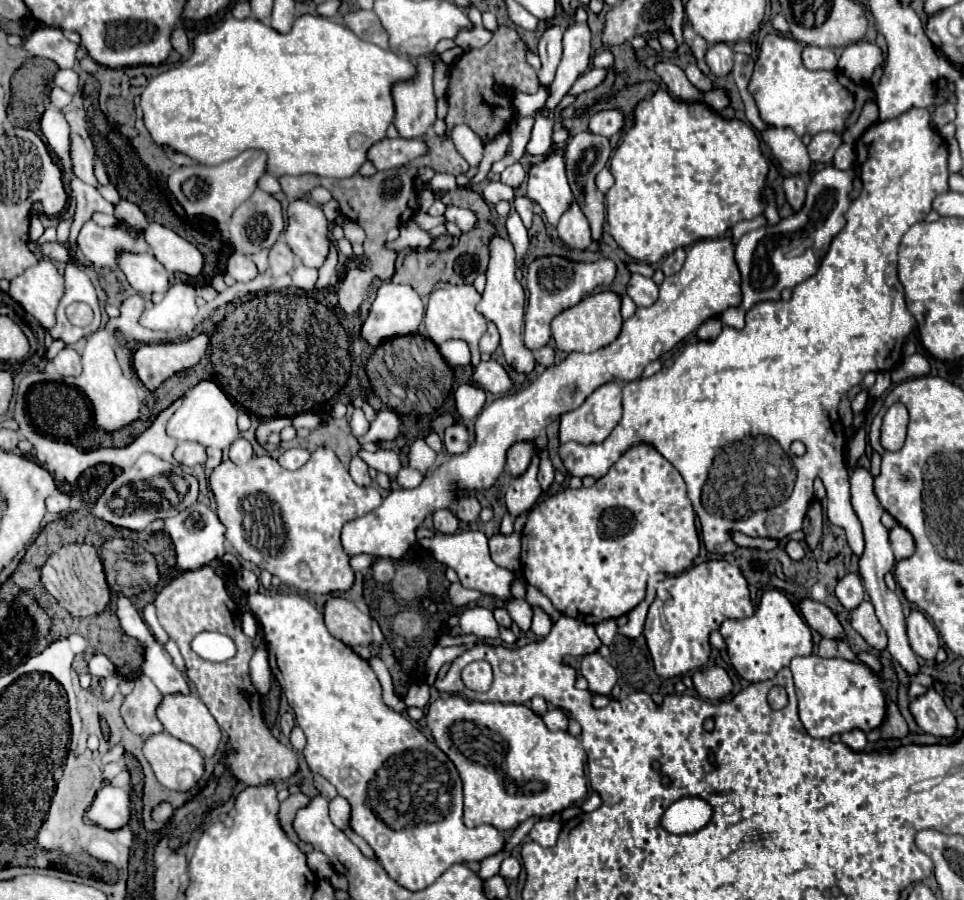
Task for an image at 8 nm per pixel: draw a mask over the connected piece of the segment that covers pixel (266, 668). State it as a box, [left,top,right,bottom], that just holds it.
[250,645,272,696]

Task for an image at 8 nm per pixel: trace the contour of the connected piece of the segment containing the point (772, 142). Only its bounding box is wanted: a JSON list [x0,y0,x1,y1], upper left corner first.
[762,127,812,175]

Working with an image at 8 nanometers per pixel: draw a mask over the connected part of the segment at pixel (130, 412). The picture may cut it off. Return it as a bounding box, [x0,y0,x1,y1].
[68,329,148,433]

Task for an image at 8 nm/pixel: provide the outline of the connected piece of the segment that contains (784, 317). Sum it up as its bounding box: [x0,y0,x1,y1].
[560,109,948,557]

